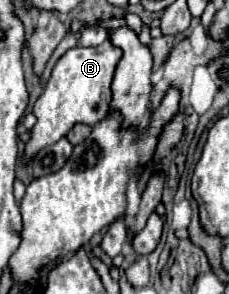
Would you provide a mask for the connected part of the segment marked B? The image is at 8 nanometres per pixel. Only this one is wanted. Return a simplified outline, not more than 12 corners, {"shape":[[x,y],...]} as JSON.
{"shape":[[110,40],[58,60],[32,114],[28,164],[74,124],[106,118],[122,52]]}

